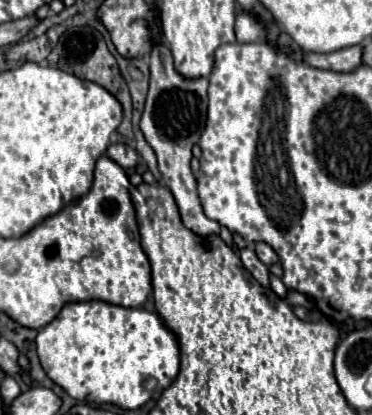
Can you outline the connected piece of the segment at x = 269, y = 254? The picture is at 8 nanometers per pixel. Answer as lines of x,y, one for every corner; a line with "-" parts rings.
256,243
256,255
258,255
258,259
260,259
264,265
268,265
268,267
280,261
278,255
276,255
276,251
274,251
268,243

